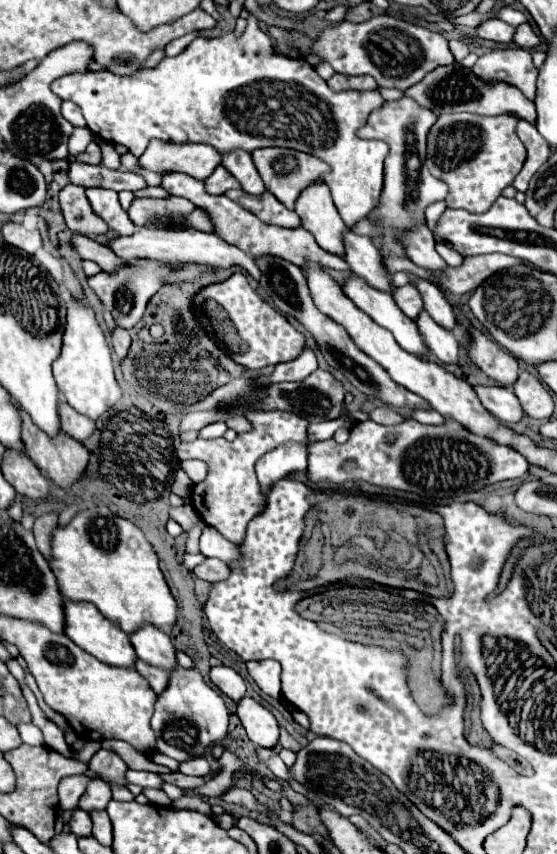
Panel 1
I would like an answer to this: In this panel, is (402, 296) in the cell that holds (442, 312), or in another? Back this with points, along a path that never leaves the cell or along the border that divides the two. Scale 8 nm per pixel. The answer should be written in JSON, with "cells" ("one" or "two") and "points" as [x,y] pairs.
{"cells":"two","points":[[415,285],[415,287],[418,288],[420,294],[422,295],[424,310]]}

